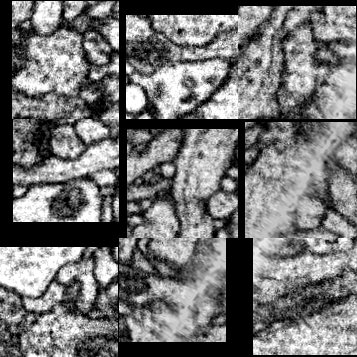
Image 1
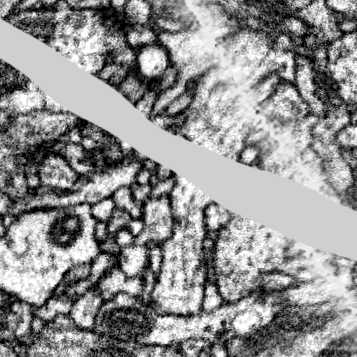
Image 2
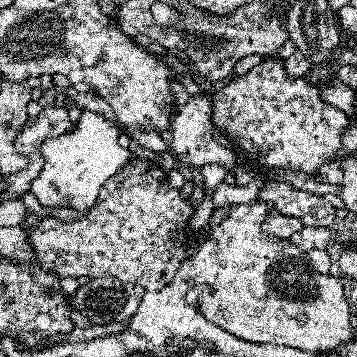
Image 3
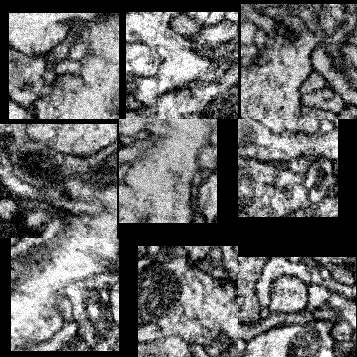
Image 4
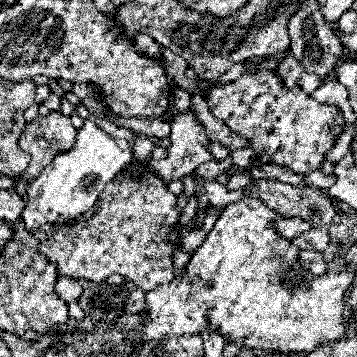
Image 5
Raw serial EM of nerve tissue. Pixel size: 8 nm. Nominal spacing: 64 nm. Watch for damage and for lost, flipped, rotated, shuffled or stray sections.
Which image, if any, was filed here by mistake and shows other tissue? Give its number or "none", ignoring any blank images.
none

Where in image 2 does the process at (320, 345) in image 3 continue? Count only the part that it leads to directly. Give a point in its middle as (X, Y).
(250, 247)

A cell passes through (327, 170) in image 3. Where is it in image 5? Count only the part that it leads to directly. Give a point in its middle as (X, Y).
(315, 179)

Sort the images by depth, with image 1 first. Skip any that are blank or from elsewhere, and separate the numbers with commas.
1, 2, 4, 5, 3

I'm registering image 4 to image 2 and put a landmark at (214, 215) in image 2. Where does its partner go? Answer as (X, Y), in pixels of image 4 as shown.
(205, 156)

